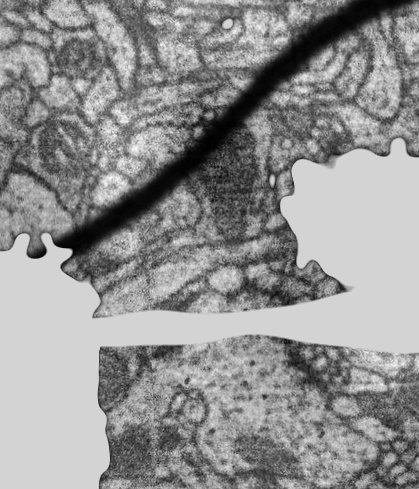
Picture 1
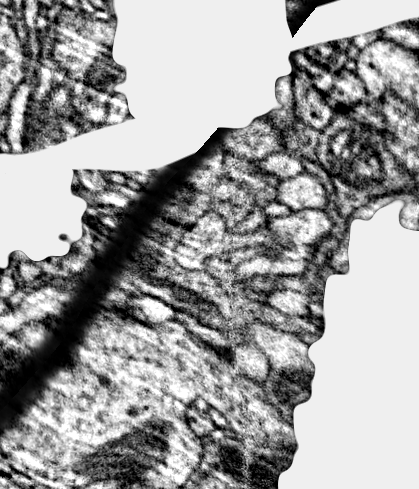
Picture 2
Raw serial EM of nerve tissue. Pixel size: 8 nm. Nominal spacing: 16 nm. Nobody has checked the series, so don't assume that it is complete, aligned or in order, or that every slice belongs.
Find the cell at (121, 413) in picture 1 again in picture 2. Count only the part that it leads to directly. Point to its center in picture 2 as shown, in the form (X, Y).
(118, 410)

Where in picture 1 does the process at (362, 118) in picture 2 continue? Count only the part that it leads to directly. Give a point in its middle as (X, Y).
(38, 112)

